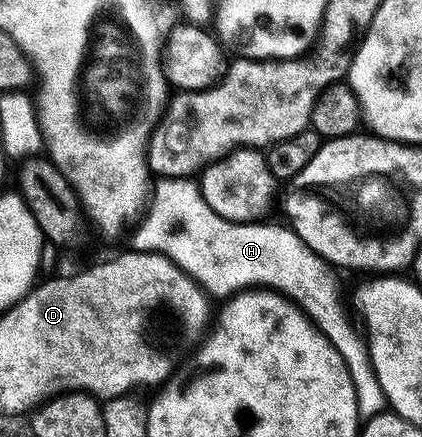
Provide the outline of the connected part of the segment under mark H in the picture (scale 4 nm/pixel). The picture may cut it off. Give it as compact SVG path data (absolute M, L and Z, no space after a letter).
M160 178L151 191L146 217L135 227L137 230L132 234L130 246L133 251L140 246L148 246L150 254L165 254L175 266L179 266L184 273L189 274L200 285L200 289L211 295L213 299L227 299L245 288L267 288L283 294L285 298L291 298L342 356L343 363L346 364L347 371L350 373L351 383L354 384L355 403L358 404L361 421L368 421L374 415L383 413L387 407L387 398L373 370L368 343L363 333L358 328L358 331L356 330L346 310L336 276L337 271L325 258L315 254L287 225L264 225L268 224L263 221L231 222L218 216L218 212L214 212L214 208L206 204L200 187L195 181L187 178Z

